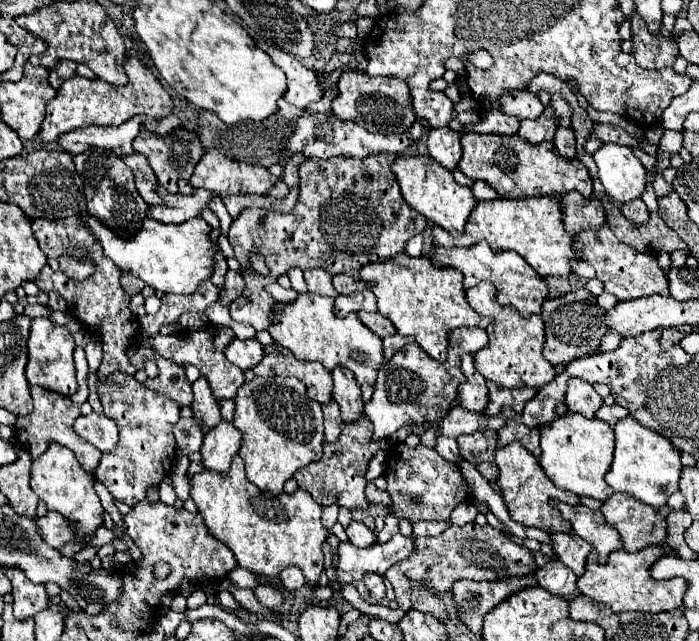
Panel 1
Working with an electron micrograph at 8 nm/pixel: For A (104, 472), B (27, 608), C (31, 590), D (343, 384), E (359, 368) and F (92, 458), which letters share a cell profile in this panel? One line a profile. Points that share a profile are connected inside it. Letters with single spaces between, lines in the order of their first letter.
A
B C
D
E
F

